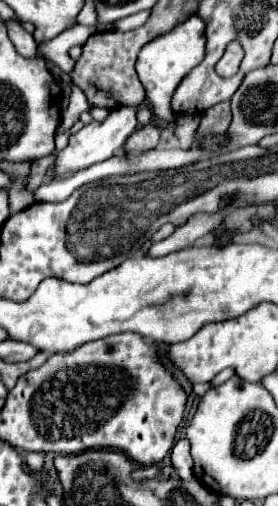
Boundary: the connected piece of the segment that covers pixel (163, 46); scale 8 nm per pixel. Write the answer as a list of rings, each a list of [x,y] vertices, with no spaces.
[[[192,16],[190,20],[182,22],[178,28],[170,30],[170,34],[160,34],[158,38],[150,40],[138,54],[138,60],[135,63],[138,78],[146,90],[146,100],[152,104],[154,114],[160,120],[172,122],[174,120],[174,112],[170,108],[170,98],[176,90],[176,86],[180,84],[180,80],[194,68],[198,66],[198,62],[202,62],[204,58],[204,22],[198,16]]]

